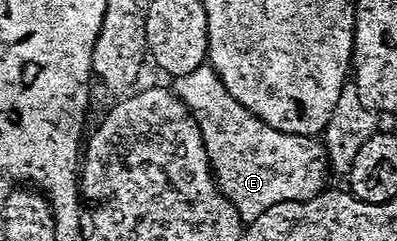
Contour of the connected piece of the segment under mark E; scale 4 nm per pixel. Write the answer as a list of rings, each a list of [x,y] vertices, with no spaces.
[[[210,63],[178,77],[173,91],[197,122],[215,185],[229,202],[233,202],[237,214],[245,222],[256,220],[277,202],[308,200],[324,191],[329,161],[322,143],[314,137],[285,134],[261,122],[261,118],[245,110],[245,106],[225,90]]]

